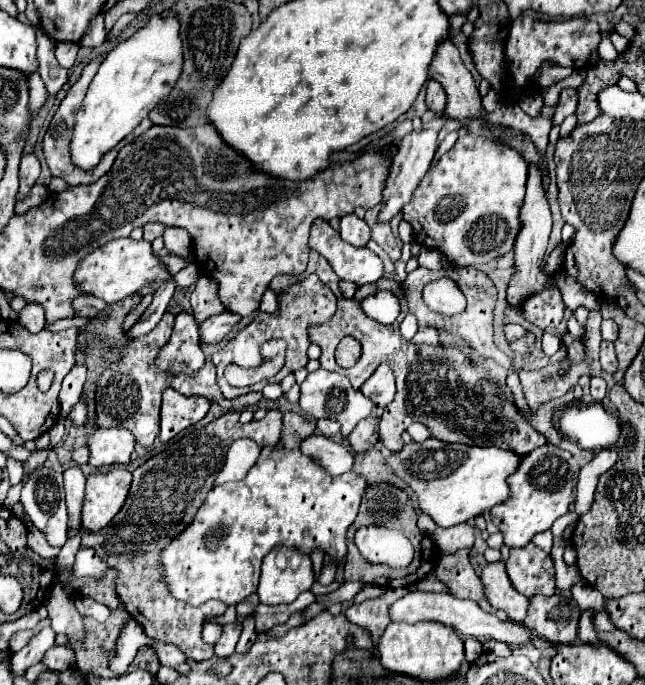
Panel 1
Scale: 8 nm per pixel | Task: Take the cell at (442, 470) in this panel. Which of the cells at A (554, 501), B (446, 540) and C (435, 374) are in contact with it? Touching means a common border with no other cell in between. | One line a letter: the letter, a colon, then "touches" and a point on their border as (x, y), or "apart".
A: touches (509, 486)
B: touches (453, 525)
C: touches (478, 444)

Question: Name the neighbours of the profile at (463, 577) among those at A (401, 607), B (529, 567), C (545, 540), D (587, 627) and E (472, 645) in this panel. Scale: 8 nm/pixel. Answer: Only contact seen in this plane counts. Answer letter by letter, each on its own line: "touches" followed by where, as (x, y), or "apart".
A: touches (462, 598)
B: apart
C: apart
D: apart
E: apart

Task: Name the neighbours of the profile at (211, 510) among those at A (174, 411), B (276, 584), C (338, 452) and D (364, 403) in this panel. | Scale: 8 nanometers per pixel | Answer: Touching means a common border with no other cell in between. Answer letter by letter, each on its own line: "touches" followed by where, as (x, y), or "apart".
A: apart
B: touches (269, 551)
C: touches (316, 460)
D: touches (307, 417)

